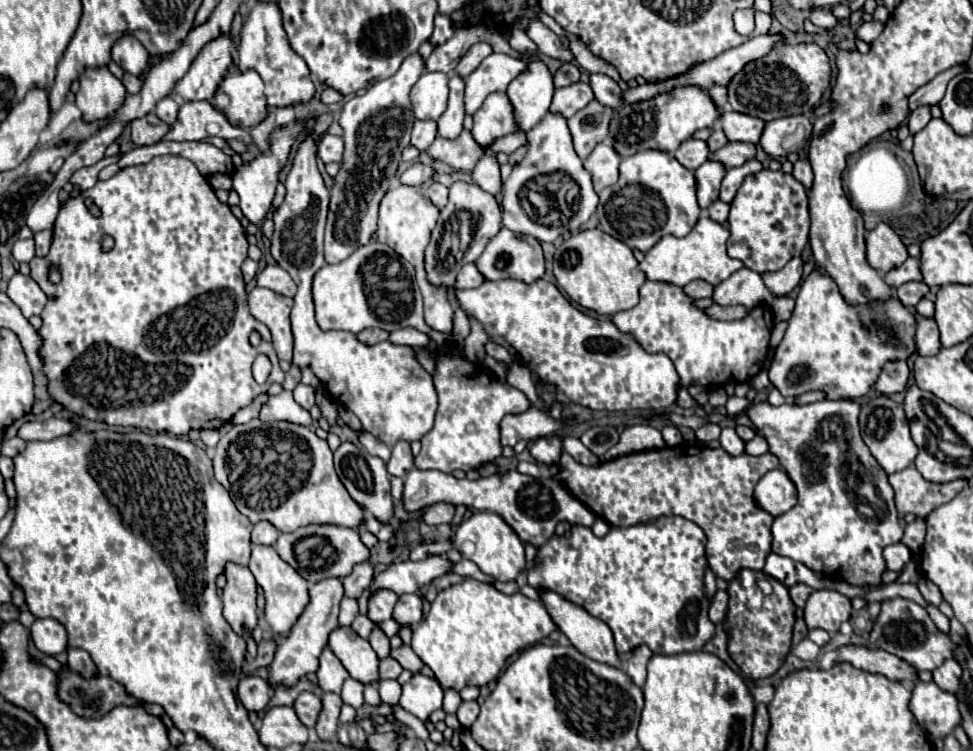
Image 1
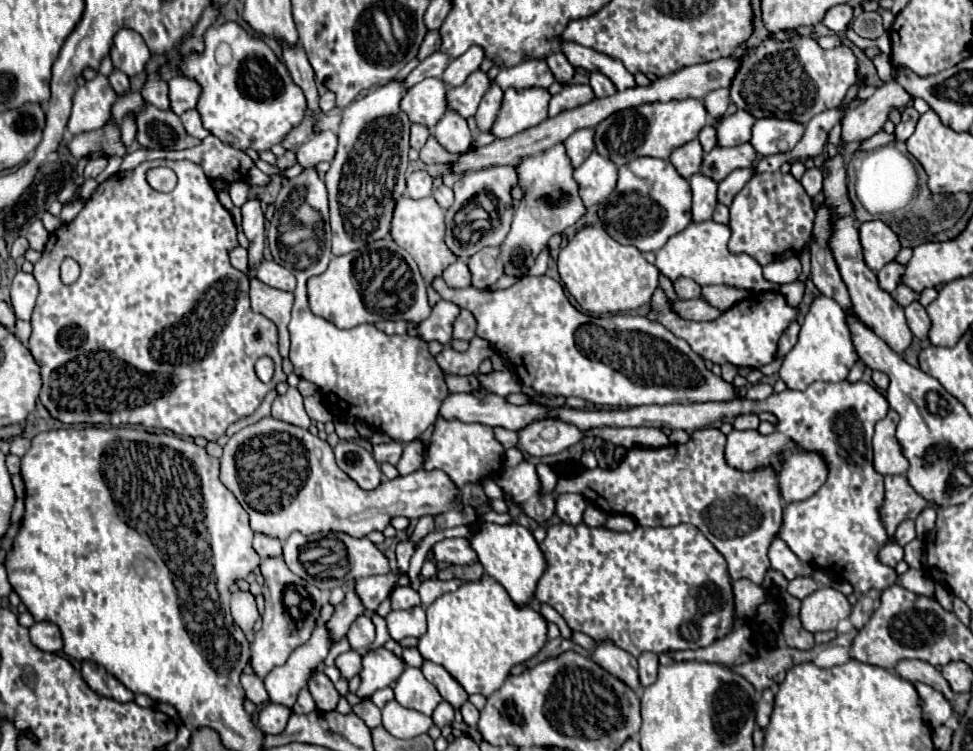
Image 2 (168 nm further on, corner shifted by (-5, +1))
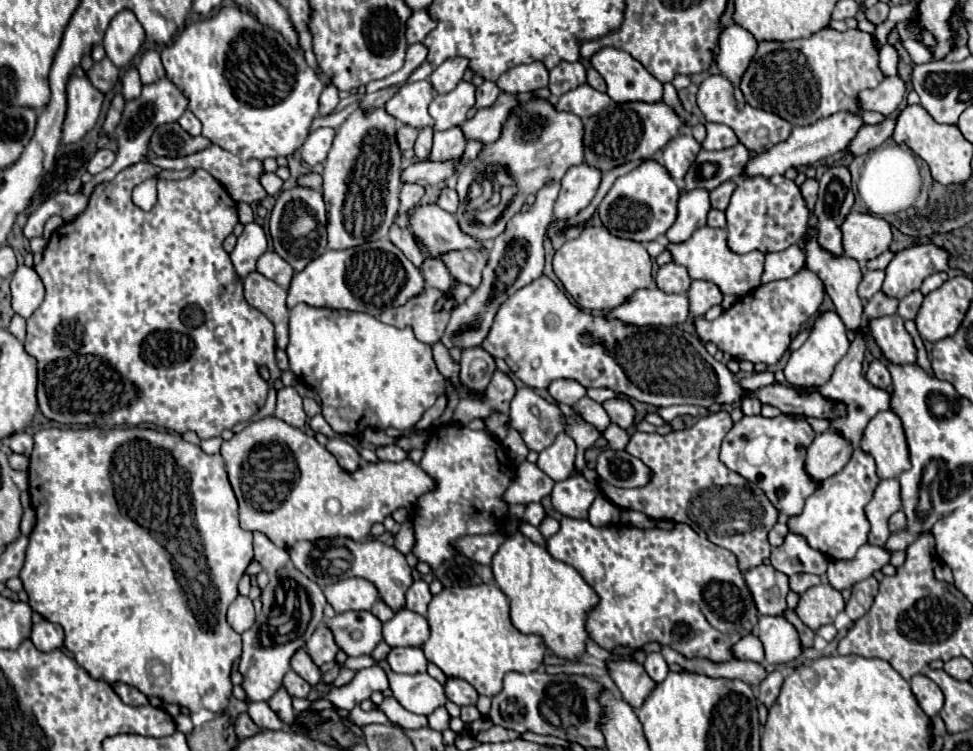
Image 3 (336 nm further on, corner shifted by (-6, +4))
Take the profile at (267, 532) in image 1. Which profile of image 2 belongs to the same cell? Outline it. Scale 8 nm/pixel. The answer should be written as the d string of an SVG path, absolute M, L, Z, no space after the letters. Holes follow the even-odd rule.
M262 533L254 535L254 549L260 557L282 557L282 543Z

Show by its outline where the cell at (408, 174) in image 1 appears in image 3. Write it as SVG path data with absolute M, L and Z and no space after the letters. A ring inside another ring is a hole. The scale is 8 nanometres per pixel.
M403 184L401 190L401 212L409 212L413 206L419 204L419 200L423 198L425 188L419 184Z

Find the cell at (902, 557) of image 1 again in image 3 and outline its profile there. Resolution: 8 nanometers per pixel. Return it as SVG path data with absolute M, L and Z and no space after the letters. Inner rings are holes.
M863 544L853 560L831 560L827 580L833 588L843 590L869 578L875 570L881 570L891 560L891 552L883 546Z

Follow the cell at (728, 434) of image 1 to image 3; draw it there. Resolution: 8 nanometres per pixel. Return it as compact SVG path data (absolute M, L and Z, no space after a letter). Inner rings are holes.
M783 414L777 418L743 416L723 440L721 462L749 482L755 482L781 514L795 516L801 512L801 504L813 494L813 488L817 488L817 484L805 476L803 468L805 452L813 438L815 432L803 420L795 422Z

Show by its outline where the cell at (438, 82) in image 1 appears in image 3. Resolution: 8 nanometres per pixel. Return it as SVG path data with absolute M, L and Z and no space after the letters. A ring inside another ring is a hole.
M419 80L413 84L405 84L399 92L385 104L385 110L395 116L399 122L425 128L433 126L433 118L429 116L429 102L433 100L433 86L429 80Z

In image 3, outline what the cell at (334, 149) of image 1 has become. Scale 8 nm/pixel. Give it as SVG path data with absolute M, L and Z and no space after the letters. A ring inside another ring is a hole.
M319 128L319 130L311 132L307 136L305 144L301 146L301 158L309 166L315 166L315 164L323 162L325 156L329 154L331 144L333 144L333 136L335 136L335 130L333 128Z

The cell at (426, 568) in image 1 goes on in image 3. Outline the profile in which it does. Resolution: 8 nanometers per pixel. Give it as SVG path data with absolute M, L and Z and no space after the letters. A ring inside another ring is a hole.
M349 578L325 588L327 602L335 608L335 612L347 610L369 610L373 602L379 598L379 590L369 580Z

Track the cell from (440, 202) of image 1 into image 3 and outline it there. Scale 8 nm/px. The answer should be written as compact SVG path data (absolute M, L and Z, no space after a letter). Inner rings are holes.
M445 186L445 188L439 192L439 200L437 200L437 204L439 204L443 210L447 210L447 212L455 212L455 210L457 210L457 204L459 204L459 200L457 200L457 192Z

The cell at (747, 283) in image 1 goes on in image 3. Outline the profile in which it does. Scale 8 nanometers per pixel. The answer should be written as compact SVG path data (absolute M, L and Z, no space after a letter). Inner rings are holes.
M693 280L687 296L691 302L691 310L689 310L691 318L703 316L711 306L721 304L721 300L723 300L723 294L717 288L717 284L705 282L705 280Z

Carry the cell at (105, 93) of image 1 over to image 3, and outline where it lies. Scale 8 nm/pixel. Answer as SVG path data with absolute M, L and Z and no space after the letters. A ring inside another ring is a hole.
M71 76L67 84L67 116L63 124L63 140L67 144L81 140L97 122L105 96L89 78Z

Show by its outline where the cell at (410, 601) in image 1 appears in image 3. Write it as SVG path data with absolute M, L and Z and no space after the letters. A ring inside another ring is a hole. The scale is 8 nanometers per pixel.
M403 608L383 624L383 638L389 646L421 646L429 638L427 618Z

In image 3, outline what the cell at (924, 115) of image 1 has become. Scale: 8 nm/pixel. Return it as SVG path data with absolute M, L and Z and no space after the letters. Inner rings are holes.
M891 114L891 116L887 116L885 122L881 122L881 124L863 126L861 132L857 132L853 144L849 144L847 150L849 150L853 156L867 154L867 150L873 150L873 148L881 146L885 140L889 140L889 138L893 136L895 124L897 124L897 114Z

